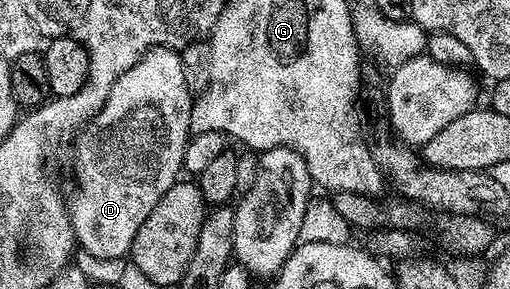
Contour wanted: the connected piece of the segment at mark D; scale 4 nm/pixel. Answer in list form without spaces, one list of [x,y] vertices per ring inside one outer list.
[[[154,46],[149,50],[137,63],[127,72],[123,72],[123,76],[115,82],[115,88],[111,90],[111,96],[107,98],[103,104],[103,108],[97,113],[96,118],[88,123],[87,131],[89,135],[81,142],[81,151],[77,154],[77,195],[71,198],[68,203],[69,212],[73,219],[73,233],[76,241],[90,254],[93,258],[121,258],[130,253],[133,249],[133,241],[137,233],[161,200],[165,193],[175,185],[182,177],[183,167],[185,165],[185,149],[191,137],[189,125],[191,124],[191,112],[195,101],[195,94],[189,91],[189,78],[187,75],[187,67],[176,49],[168,46]]]

